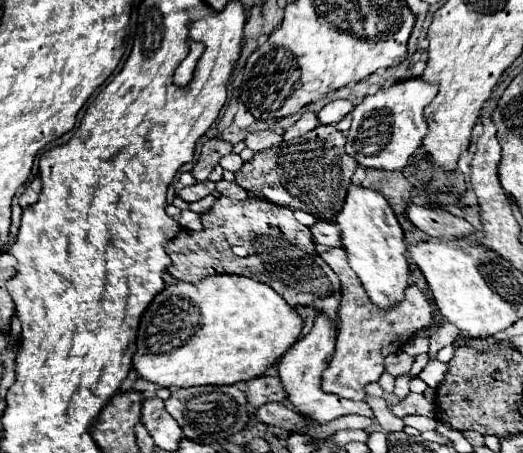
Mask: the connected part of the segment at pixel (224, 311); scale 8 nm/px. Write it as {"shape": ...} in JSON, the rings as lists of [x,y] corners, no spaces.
{"shape":[[[210,275],[198,283],[176,283],[160,291],[140,319],[136,353],[132,365],[136,373],[160,387],[232,385],[260,377],[286,353],[300,337],[302,319],[268,285],[242,275]]]}

